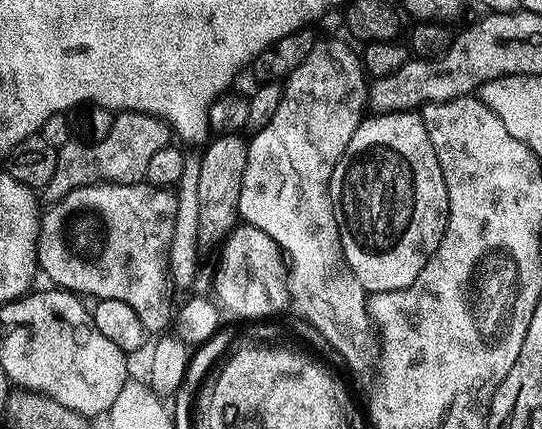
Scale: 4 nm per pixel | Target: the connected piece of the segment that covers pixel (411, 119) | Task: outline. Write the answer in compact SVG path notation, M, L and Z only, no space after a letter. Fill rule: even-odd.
M416 111L373 114L361 121L338 165L334 165L328 192L334 217L338 221L344 256L354 277L358 277L368 293L409 287L418 273L422 273L428 258L438 249L448 227L448 190L442 177L442 165L438 165L424 120Z

